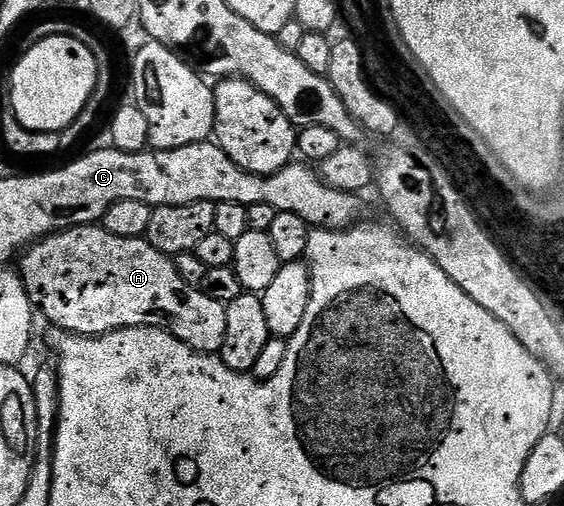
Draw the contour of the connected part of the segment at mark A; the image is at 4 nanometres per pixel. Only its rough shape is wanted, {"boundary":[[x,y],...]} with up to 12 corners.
{"boundary":[[100,224],[24,250],[33,309],[102,337],[155,327],[221,352],[226,305]]}

